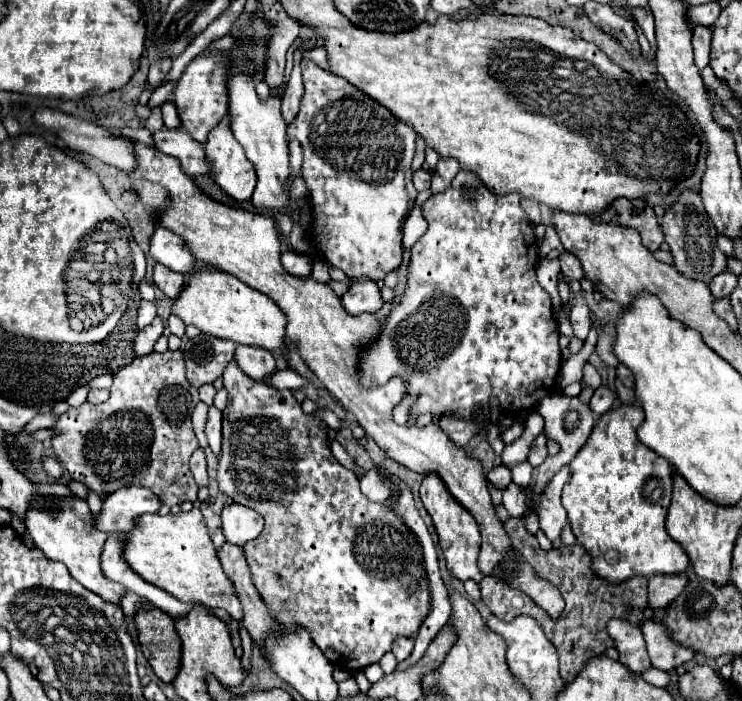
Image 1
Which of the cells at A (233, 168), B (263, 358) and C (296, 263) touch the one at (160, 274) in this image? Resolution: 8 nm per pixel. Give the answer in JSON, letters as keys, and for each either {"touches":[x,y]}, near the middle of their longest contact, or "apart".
{"A":"apart","B":"apart","C":"apart"}

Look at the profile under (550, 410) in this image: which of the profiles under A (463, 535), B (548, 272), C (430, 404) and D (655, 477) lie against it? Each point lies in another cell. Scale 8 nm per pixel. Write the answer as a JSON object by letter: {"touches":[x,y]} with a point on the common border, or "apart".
{"A":"apart","B":"apart","C":{"touches":[542,399]},"D":{"touches":[585,442]}}

